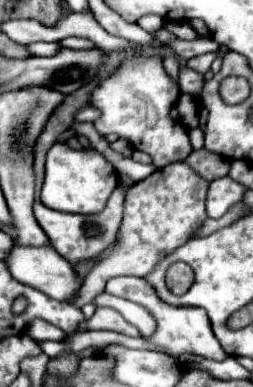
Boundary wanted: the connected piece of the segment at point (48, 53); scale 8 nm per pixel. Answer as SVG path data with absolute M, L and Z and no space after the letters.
M34 43L34 45L30 45L28 47L34 55L38 55L38 57L52 57L52 55L56 55L62 47L60 47L60 43Z

